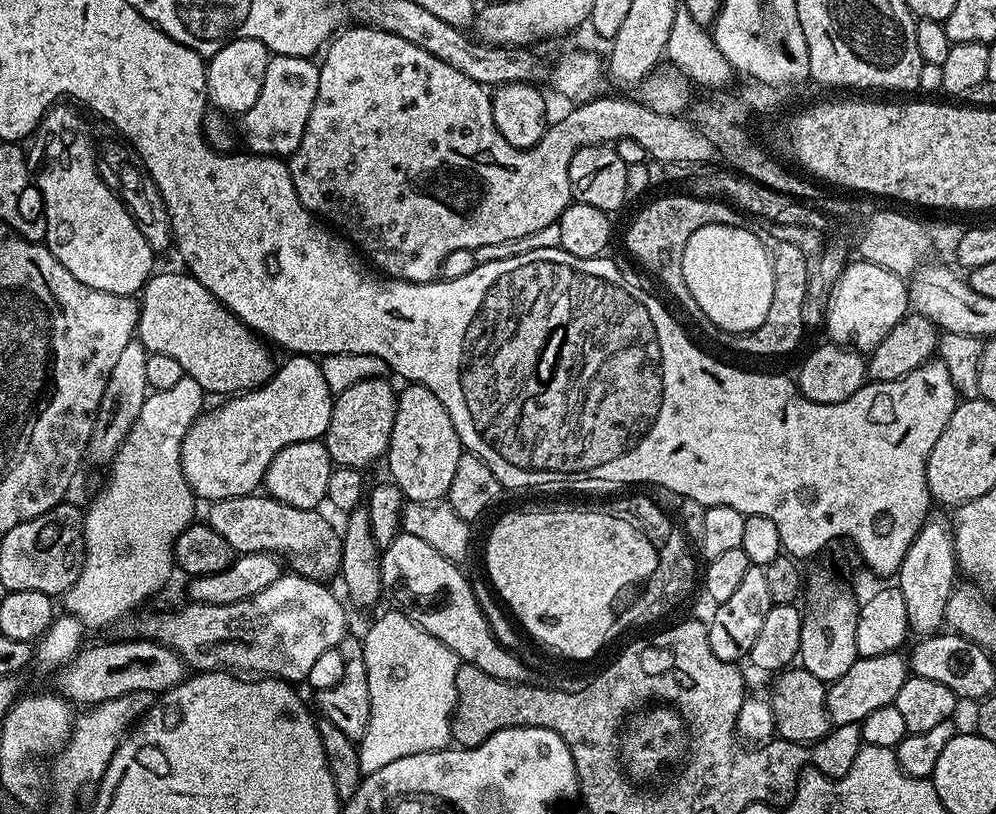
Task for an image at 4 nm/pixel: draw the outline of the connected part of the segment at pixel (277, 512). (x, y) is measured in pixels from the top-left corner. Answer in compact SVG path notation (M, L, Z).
M267 494L213 500L207 508L206 523L226 538L233 553L272 552L283 558L295 575L321 582L327 581L327 576L335 577L339 573L342 536L323 516L323 511L290 506Z

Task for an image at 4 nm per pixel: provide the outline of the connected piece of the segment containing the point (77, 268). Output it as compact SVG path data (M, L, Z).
M60 107L44 113L34 136L40 143L40 169L35 169L34 179L44 199L44 240L54 258L78 282L110 294L136 296L153 275L154 254L146 238L142 238L136 219L100 177L96 169L98 152L92 149L92 132L87 122L75 112L75 107Z

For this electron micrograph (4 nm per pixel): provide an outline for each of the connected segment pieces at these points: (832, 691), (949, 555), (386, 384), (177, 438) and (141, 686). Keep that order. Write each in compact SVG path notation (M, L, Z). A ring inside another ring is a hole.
M899 651L862 656L856 659L854 666L842 674L842 678L831 681L828 690L828 718L833 725L861 724L866 714L873 710L882 710L882 706L895 704L898 690L902 690L902 682L910 675L907 659Z
M929 518L918 530L914 542L910 542L910 550L906 550L906 558L902 558L898 566L898 587L902 598L906 598L909 633L920 638L935 636L945 627L946 602L957 583L956 541L952 538L952 525L947 519Z
M375 376L366 378L362 382L354 382L346 390L342 390L333 399L330 426L322 437L326 450L330 454L333 465L341 468L367 469L367 464L372 464L376 459L383 457L390 446L390 434L394 430L394 414L396 413L397 389L392 389L391 379Z
M185 375L182 382L170 386L170 390L149 391L148 397L142 402L142 410L138 410L134 426L130 426L130 434L126 434L116 451L116 457L110 461L112 477L108 485L93 498L92 509L83 513L84 565L74 586L70 586L62 596L63 611L78 618L85 629L106 628L127 612L134 611L143 600L154 595L159 588L166 587L174 573L172 547L178 534L193 523L195 516L192 515L198 505L197 497L182 474L180 447L182 438L186 438L186 430L205 407L204 400L206 393L202 386Z
M131 639L81 647L71 662L55 669L55 691L73 705L91 706L138 690L168 692L183 682L186 665L177 652L153 640Z

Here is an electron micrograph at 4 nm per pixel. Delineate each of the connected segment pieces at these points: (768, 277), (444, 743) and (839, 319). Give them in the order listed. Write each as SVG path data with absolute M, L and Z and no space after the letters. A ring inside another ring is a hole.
M704 224L702 230L694 230L694 234L690 234L682 254L682 271L686 285L706 318L721 333L753 332L762 326L762 322L766 322L766 314L770 314L770 302L774 298L772 259L768 257L763 239L755 231L752 233L750 228Z
M395 610L387 611L362 636L366 678L370 686L370 722L366 726L366 734L358 741L360 771L364 776L374 774L374 770L382 770L382 766L390 766L390 762L398 758L447 748L452 740L452 712L456 709L456 672L462 661L456 657L454 650L450 650L450 646L438 642L434 634L422 630L422 626L415 624L408 616Z
M861 258L847 263L829 294L828 308L822 312L827 339L861 354L871 354L898 326L903 316L909 315L908 286L905 277L891 273L874 262Z

